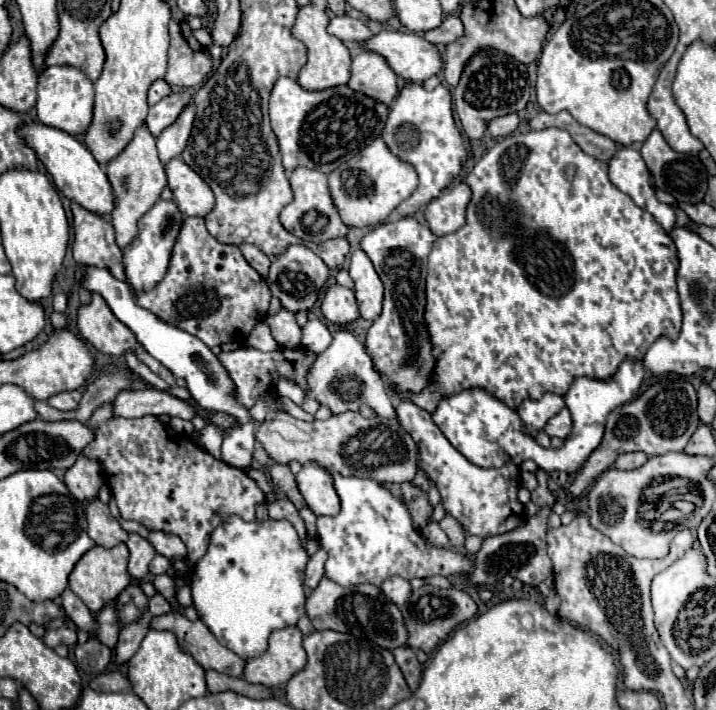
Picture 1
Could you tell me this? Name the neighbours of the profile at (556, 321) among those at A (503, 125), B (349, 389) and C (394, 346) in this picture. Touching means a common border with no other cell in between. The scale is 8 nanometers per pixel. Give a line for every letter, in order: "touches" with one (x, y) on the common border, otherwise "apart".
A: touches (509, 134)
B: touches (387, 391)
C: touches (426, 330)

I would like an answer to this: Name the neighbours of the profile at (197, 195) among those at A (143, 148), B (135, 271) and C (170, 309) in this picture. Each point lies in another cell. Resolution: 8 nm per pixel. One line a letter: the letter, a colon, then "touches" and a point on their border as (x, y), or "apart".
A: touches (165, 175)
B: touches (177, 207)
C: touches (194, 215)

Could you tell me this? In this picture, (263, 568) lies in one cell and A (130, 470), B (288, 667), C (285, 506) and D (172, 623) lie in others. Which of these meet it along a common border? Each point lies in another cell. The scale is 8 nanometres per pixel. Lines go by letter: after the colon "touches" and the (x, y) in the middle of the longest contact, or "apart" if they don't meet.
A: touches (218, 526)
B: touches (267, 641)
C: touches (292, 526)
D: touches (218, 641)

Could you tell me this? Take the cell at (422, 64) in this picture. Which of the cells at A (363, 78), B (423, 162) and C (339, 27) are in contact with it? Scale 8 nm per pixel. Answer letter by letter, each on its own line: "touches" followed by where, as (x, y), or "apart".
A: touches (384, 60)
B: touches (413, 82)
C: touches (367, 38)

